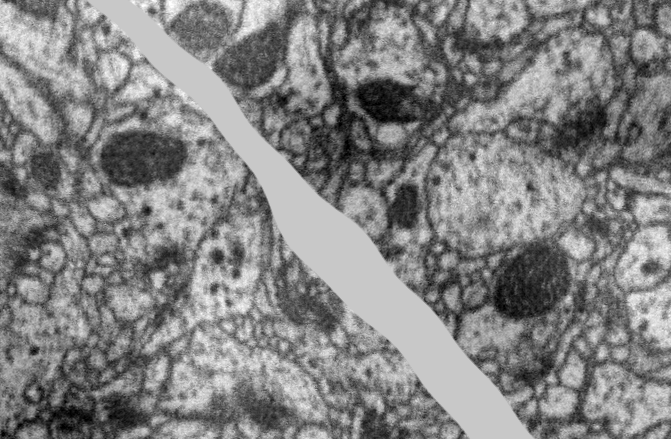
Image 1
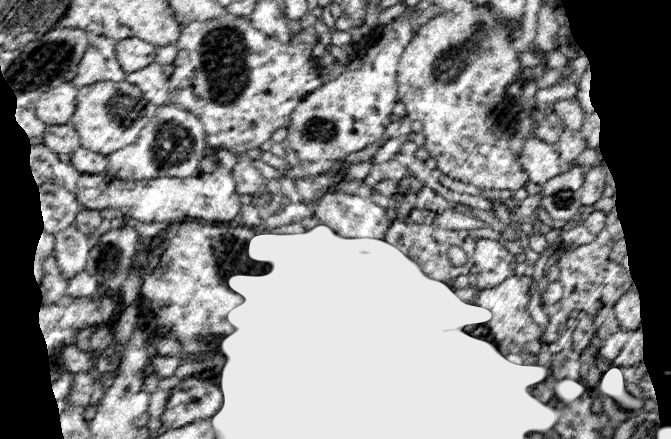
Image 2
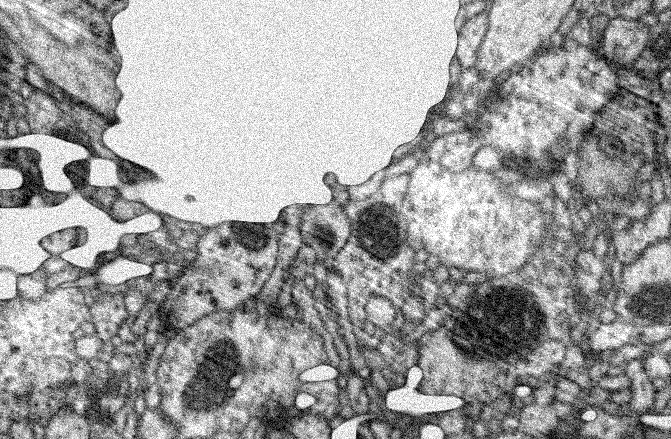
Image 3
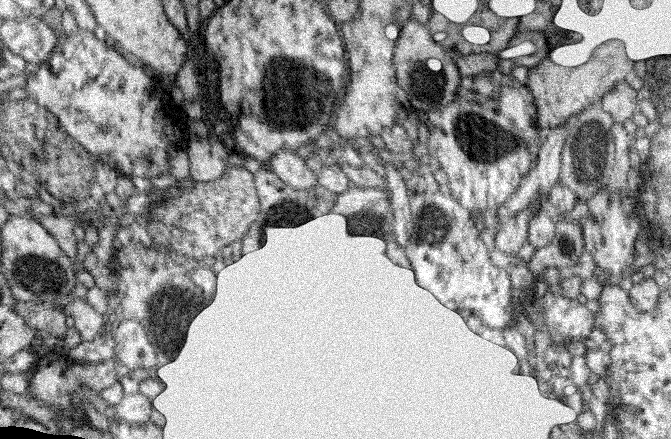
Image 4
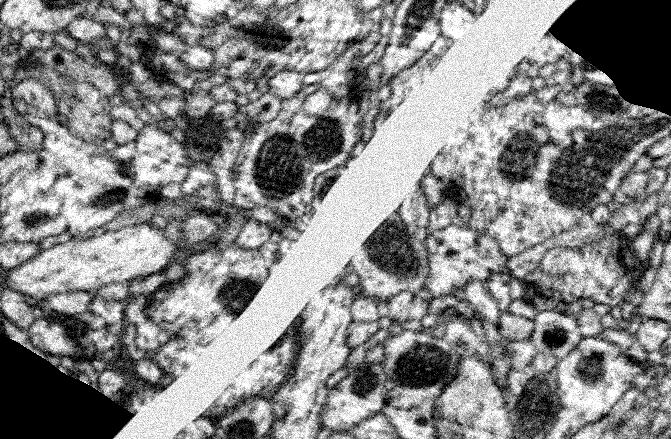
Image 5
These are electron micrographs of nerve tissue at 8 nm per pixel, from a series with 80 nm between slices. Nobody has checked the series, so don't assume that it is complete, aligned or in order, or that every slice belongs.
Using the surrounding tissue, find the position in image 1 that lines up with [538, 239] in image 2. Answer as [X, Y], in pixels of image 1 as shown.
[385, 428]

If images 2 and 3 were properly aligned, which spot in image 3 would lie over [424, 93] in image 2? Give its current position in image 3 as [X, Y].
[237, 334]

